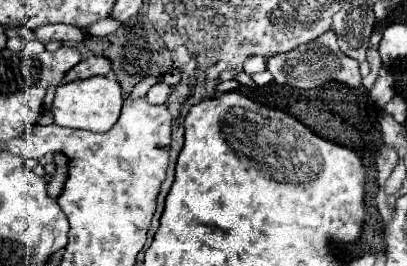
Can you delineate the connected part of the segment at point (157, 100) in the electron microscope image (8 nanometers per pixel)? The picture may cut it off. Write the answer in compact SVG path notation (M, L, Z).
M158 81L158 83L148 91L146 97L148 97L154 105L160 105L160 103L166 103L166 101L168 101L172 89L174 89L172 85L168 85L168 83L164 83L164 81Z

